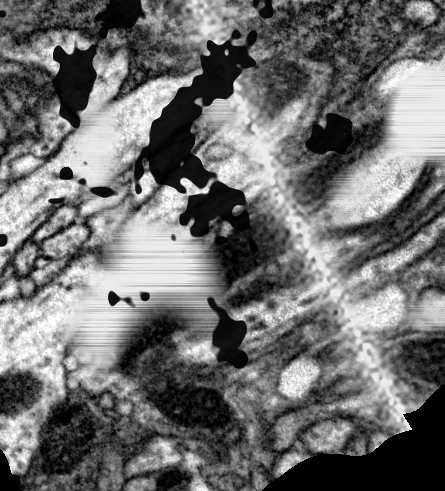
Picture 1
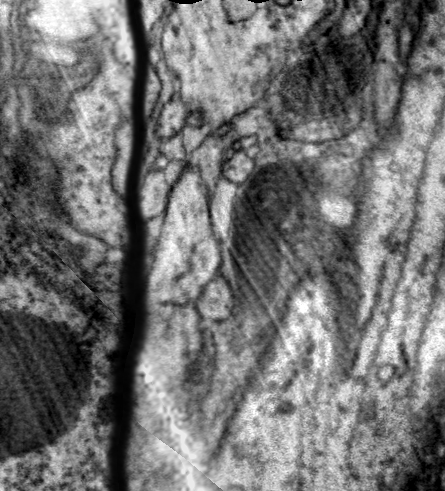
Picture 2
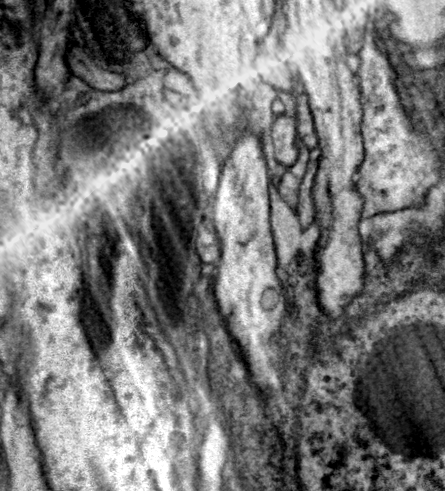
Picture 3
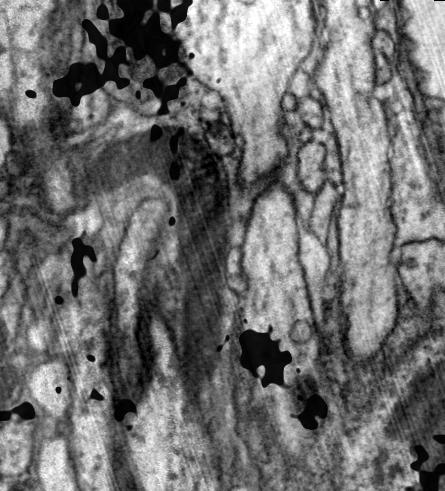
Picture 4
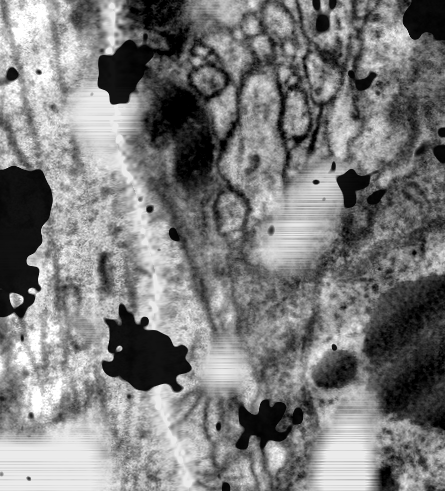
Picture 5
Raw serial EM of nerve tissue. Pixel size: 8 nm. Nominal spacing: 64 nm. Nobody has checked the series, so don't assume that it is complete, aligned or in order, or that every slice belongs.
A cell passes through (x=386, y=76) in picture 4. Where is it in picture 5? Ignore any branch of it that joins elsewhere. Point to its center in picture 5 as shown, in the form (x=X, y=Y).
(x=363, y=1)

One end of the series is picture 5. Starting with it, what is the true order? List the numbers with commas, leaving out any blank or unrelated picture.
5, 2, 3, 4, 1

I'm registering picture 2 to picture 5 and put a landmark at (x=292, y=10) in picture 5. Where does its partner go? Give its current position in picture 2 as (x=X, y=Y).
(x=164, y=97)

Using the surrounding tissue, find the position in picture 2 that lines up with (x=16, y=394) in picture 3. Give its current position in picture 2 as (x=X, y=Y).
(x=411, y=462)

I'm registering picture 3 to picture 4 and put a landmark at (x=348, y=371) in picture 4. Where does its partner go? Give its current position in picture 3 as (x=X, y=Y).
(x=316, y=340)

